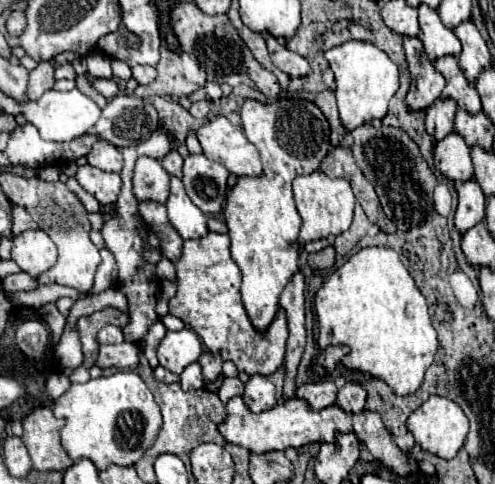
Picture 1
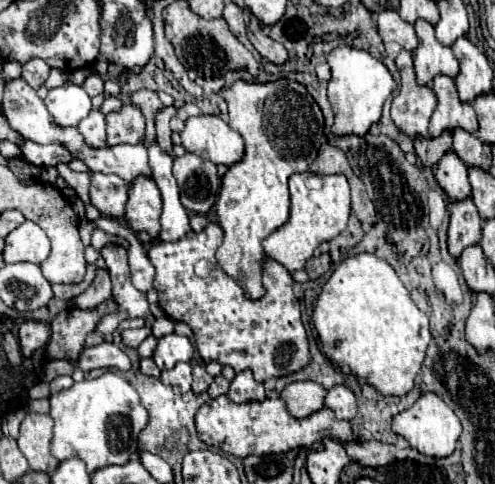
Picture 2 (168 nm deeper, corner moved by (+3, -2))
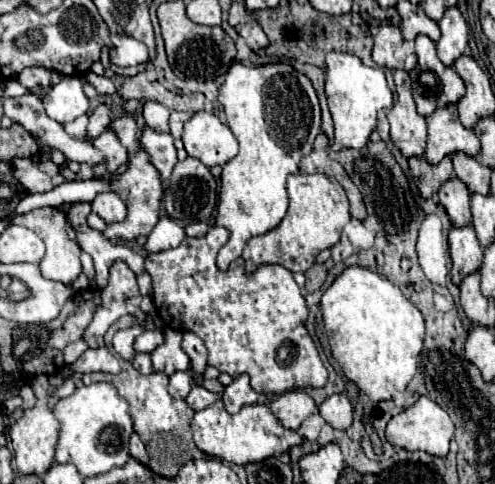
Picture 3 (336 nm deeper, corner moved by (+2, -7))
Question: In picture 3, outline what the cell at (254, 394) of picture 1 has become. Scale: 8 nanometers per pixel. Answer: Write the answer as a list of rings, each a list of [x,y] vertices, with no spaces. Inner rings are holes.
[[[243,374],[243,376],[235,378],[235,380],[225,388],[221,400],[223,400],[223,404],[225,404],[225,410],[227,410],[229,414],[235,414],[235,412],[239,412],[243,406],[255,404],[257,398],[259,398],[259,394],[251,388],[249,376]]]

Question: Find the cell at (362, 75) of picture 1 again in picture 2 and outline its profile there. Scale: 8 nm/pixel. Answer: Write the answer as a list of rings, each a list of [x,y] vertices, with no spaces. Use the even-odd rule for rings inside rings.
[[[336,47],[328,55],[328,65],[332,69],[332,79],[328,81],[328,101],[334,111],[334,135],[360,135],[364,137],[370,125],[380,121],[382,105],[396,89],[396,83],[386,69],[386,65],[374,59],[368,51],[354,47]]]

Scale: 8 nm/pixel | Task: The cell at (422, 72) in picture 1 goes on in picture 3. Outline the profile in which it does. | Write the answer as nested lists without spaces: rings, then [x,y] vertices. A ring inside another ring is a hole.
[[[395,70],[397,102],[393,104],[387,120],[391,124],[391,138],[403,156],[423,156],[427,140],[427,118],[417,112],[411,96],[411,80],[405,70]]]

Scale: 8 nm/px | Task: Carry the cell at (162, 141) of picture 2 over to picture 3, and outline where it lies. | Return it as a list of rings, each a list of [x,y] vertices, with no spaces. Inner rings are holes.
[[[145,102],[143,118],[151,130],[169,132],[169,108],[161,106],[159,102]]]

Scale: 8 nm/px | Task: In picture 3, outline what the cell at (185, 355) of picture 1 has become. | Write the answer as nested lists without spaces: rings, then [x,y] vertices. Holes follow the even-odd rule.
[[[165,328],[165,342],[151,352],[151,362],[157,372],[173,374],[177,370],[189,368],[189,356],[181,348],[181,332],[173,328]]]

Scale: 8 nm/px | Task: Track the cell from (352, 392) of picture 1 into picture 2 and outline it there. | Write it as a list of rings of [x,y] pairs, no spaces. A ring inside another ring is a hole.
[[[336,385],[326,393],[324,407],[332,409],[336,413],[336,417],[344,419],[344,421],[352,421],[356,417],[356,411],[358,411],[354,393],[344,385]]]

